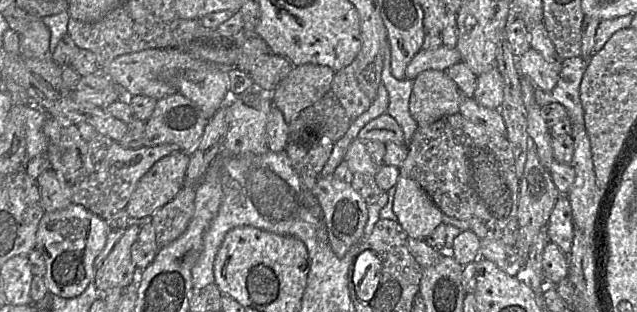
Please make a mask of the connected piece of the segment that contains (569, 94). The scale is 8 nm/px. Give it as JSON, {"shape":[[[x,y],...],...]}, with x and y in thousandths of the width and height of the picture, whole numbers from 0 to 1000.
{"shape":[[[912,183],[885,189],[873,276],[863,292],[841,282],[841,327],[848,340],[865,327],[879,330],[890,349],[898,397],[918,404],[917,356],[911,317],[911,269],[922,208],[923,189]]]}

